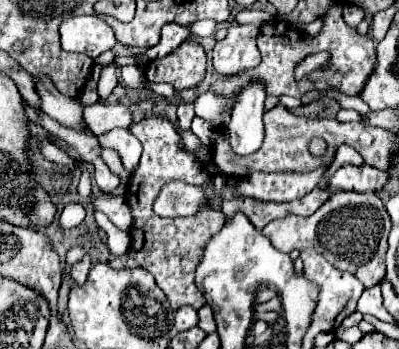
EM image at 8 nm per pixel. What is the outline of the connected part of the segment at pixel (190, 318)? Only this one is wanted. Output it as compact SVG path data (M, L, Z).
M181 307L175 313L175 329L177 331L187 331L197 325L197 311L193 307Z

